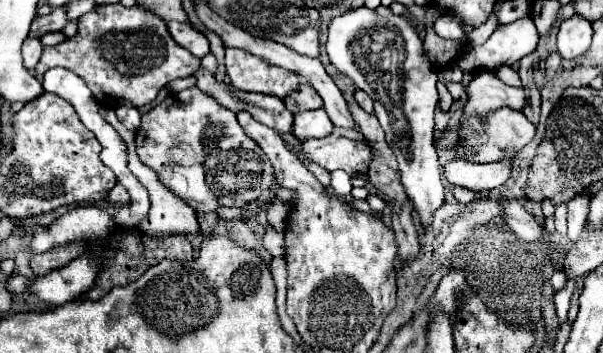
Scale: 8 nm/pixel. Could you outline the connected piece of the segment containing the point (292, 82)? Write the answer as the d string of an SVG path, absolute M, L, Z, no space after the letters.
M227 49L225 65L229 81L243 91L265 91L283 99L289 91L299 87L299 75L283 67L269 67L263 59L241 49Z

